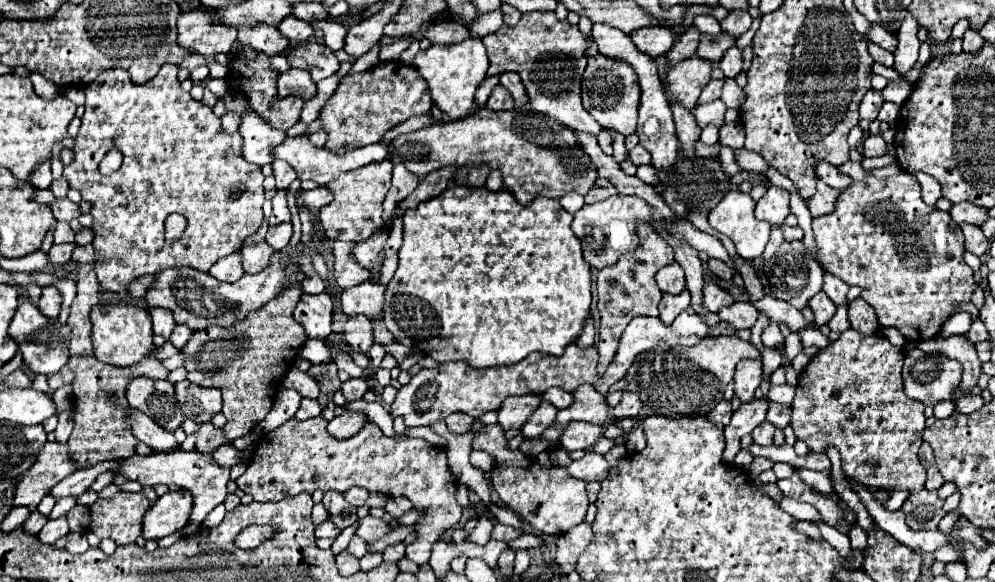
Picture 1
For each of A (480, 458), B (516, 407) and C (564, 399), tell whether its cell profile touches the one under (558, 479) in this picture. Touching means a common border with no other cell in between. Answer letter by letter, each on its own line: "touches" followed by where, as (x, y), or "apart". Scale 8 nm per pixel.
A: touches (489, 456)
B: touches (500, 427)
C: apart

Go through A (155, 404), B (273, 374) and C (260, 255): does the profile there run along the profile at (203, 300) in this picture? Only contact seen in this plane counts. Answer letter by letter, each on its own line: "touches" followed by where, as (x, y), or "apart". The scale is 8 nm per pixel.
A: apart
B: touches (241, 317)
C: touches (263, 269)

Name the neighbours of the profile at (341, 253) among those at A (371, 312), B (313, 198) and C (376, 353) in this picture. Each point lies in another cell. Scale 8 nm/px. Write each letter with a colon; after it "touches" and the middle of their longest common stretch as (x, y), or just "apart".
A: touches (355, 285)
B: apart
C: apart

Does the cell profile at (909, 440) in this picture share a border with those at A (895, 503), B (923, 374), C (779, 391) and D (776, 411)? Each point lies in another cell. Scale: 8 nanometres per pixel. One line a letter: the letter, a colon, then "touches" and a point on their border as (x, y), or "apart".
A: touches (901, 490)
B: touches (903, 385)
C: touches (793, 395)
D: touches (790, 414)

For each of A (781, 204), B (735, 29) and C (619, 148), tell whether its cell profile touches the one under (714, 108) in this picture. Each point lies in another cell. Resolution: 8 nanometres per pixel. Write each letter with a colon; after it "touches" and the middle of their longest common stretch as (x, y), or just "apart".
A: apart
B: apart
C: apart

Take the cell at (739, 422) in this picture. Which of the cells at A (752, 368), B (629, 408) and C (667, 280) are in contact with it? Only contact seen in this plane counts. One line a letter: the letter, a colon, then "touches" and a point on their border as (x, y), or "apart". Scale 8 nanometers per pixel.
A: touches (750, 402)
B: apart
C: apart

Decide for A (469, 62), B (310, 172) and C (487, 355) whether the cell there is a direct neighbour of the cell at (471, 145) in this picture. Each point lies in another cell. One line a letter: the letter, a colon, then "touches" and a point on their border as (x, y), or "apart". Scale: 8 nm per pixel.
A: touches (461, 117)
B: touches (389, 152)
C: touches (531, 201)

